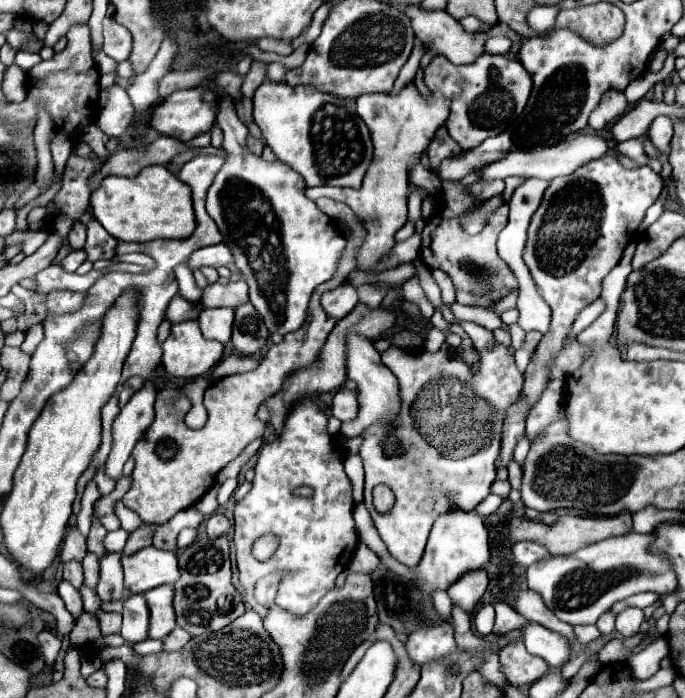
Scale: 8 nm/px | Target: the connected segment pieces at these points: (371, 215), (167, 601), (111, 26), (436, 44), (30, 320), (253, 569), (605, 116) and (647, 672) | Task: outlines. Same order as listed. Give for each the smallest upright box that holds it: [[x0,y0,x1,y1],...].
[[305,83,449,267],[143,585,175,639],[103,17,133,63],[405,5,487,63],[11,285,47,331],[235,399,358,617],[589,91,627,127],[627,637,669,679]]

